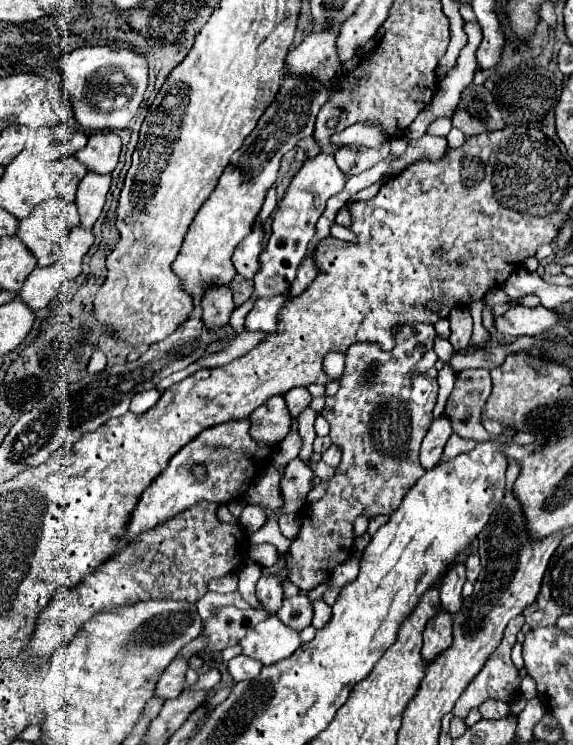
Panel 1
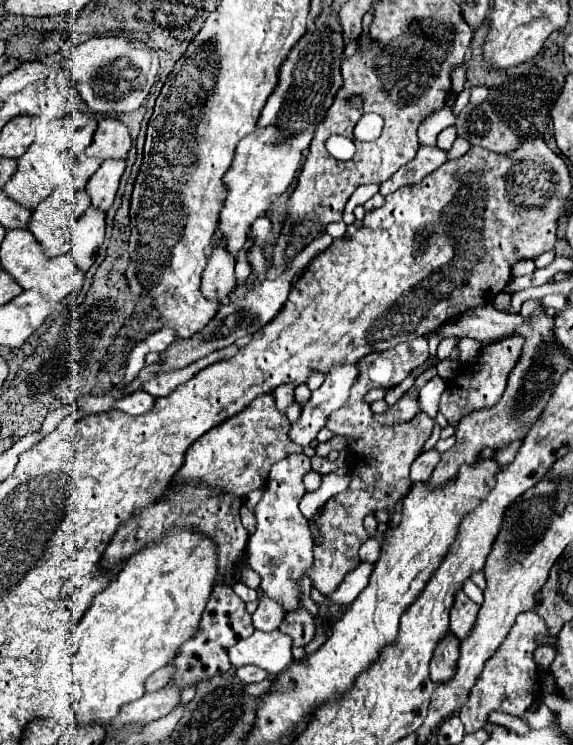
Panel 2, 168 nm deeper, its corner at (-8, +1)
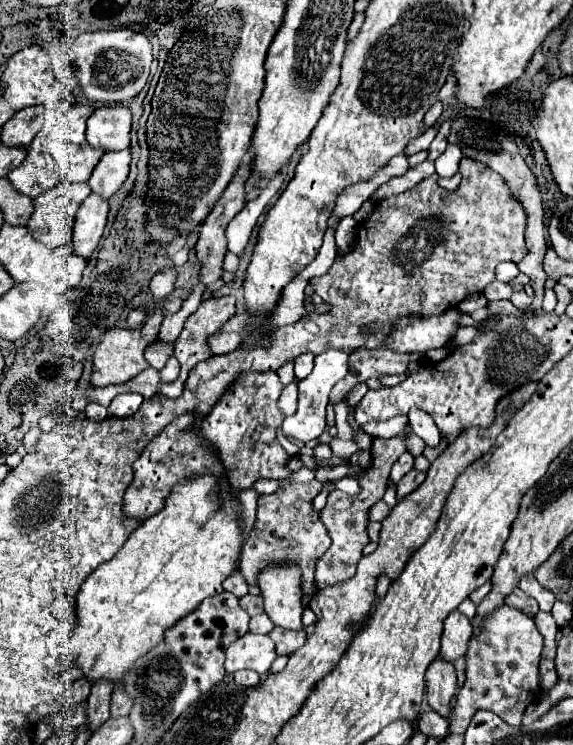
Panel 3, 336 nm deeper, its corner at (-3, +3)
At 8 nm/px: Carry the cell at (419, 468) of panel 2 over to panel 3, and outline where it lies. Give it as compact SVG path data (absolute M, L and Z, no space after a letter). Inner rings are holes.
M413 468L411 472L407 472L407 474L401 478L401 482L397 484L397 498L403 498L403 496L407 496L409 492L413 492L423 480L425 480L425 472L421 472L421 470L417 470L417 468Z

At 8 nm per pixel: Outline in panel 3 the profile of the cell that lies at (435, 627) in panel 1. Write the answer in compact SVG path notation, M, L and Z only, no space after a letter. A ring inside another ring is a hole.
M439 656L429 664L427 674L427 694L425 700L429 706L439 712L441 716L451 716L451 698L457 694L457 680L455 680L455 666L447 664L447 660L439 660Z

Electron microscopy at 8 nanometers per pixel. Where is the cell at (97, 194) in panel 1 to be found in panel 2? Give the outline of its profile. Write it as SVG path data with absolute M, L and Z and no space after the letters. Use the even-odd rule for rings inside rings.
M104 160L102 166L88 180L88 194L92 198L92 206L98 210L108 210L114 202L114 196L120 186L120 178L124 174L124 160Z

